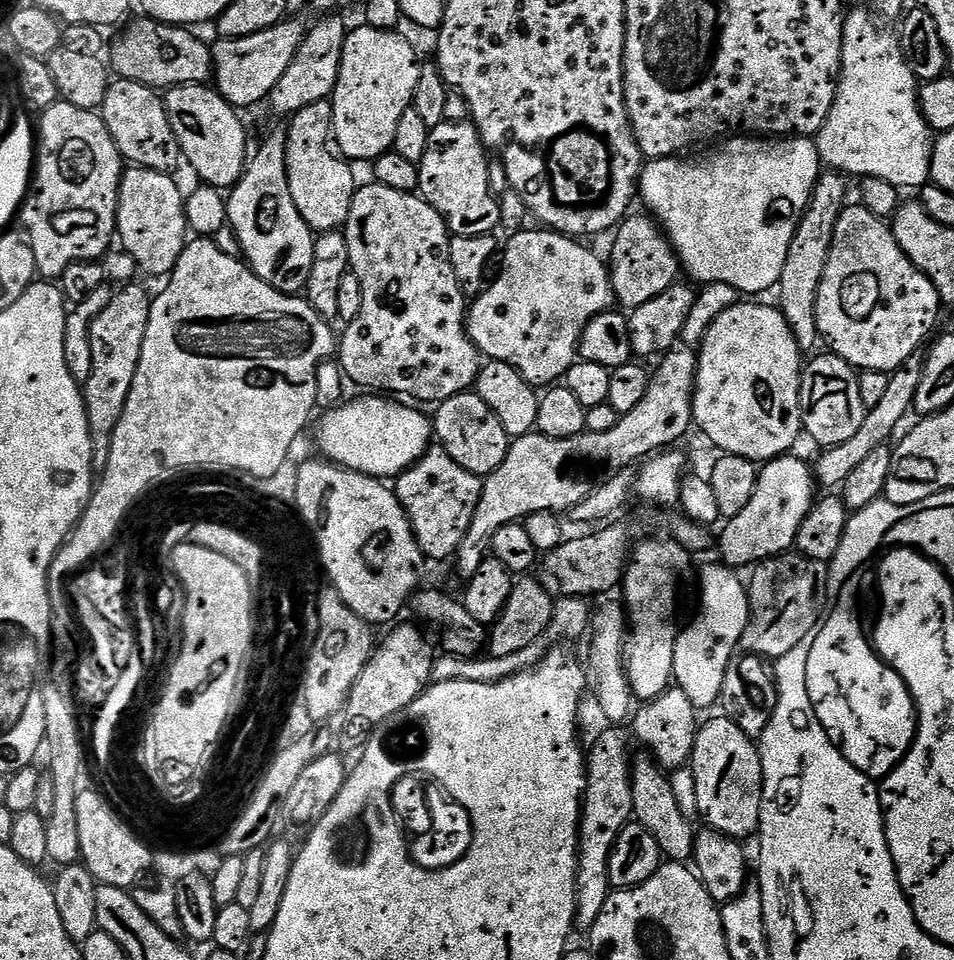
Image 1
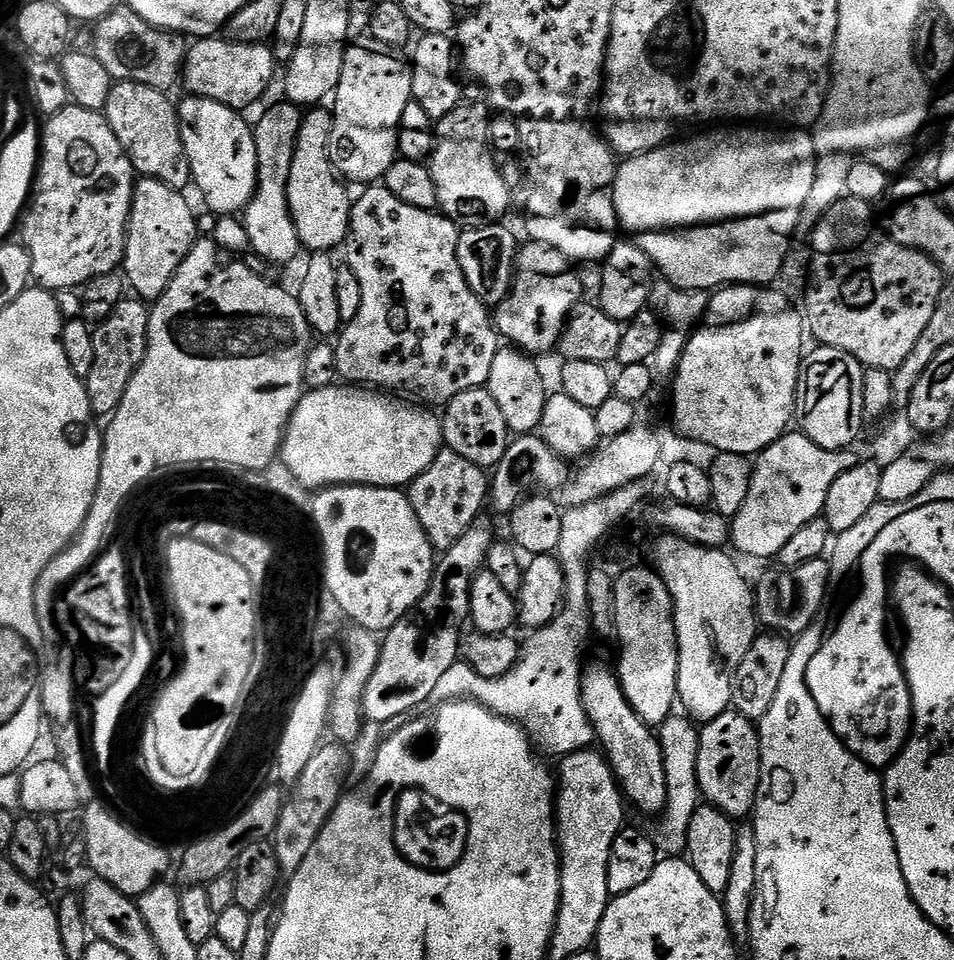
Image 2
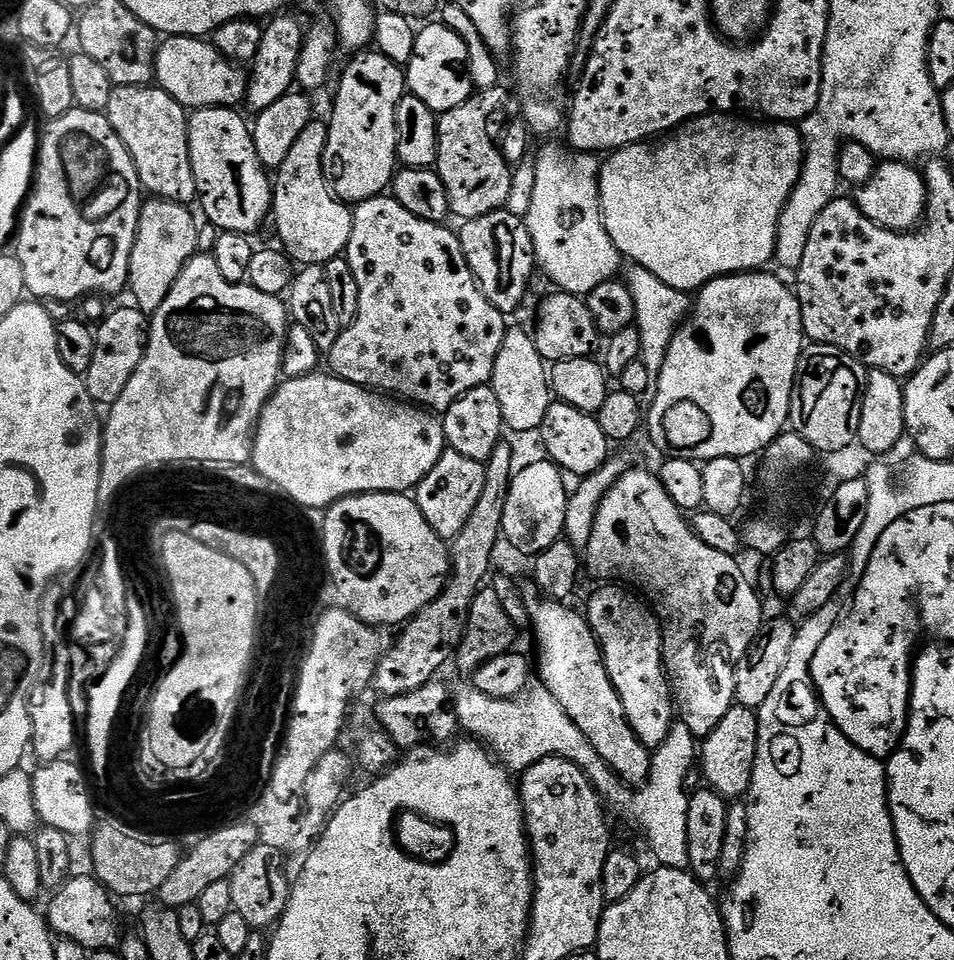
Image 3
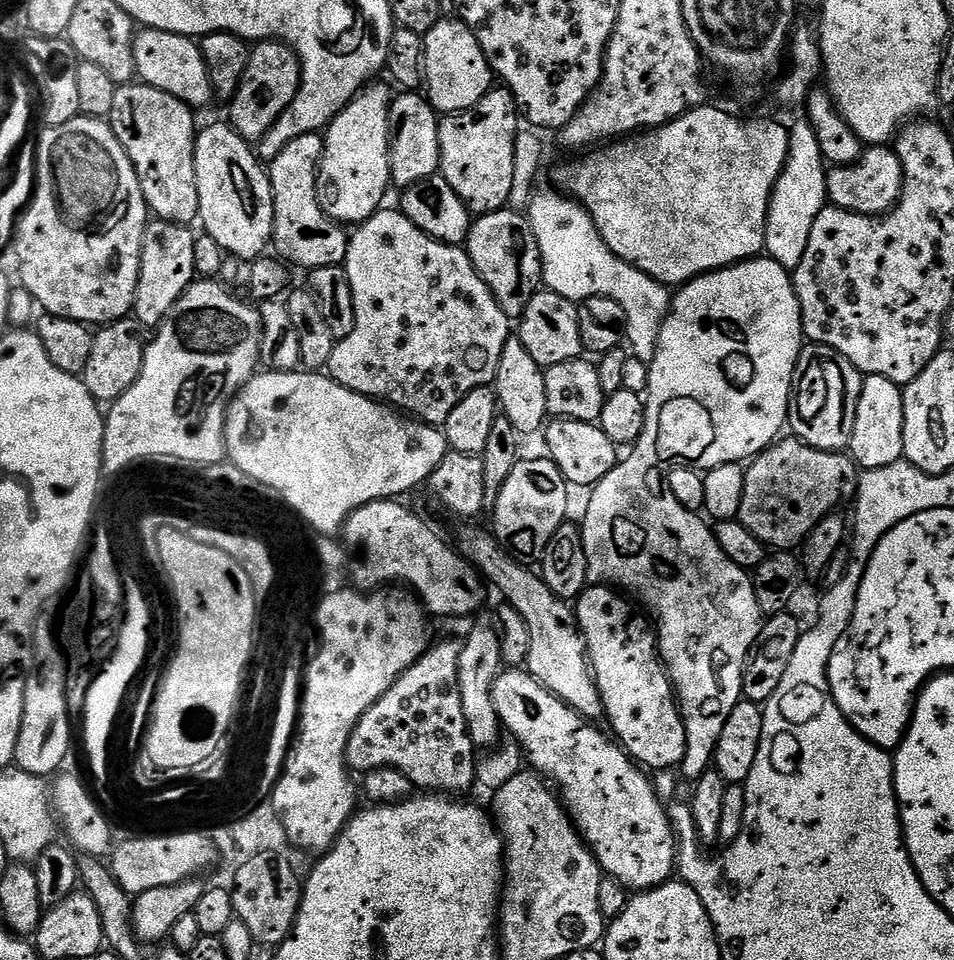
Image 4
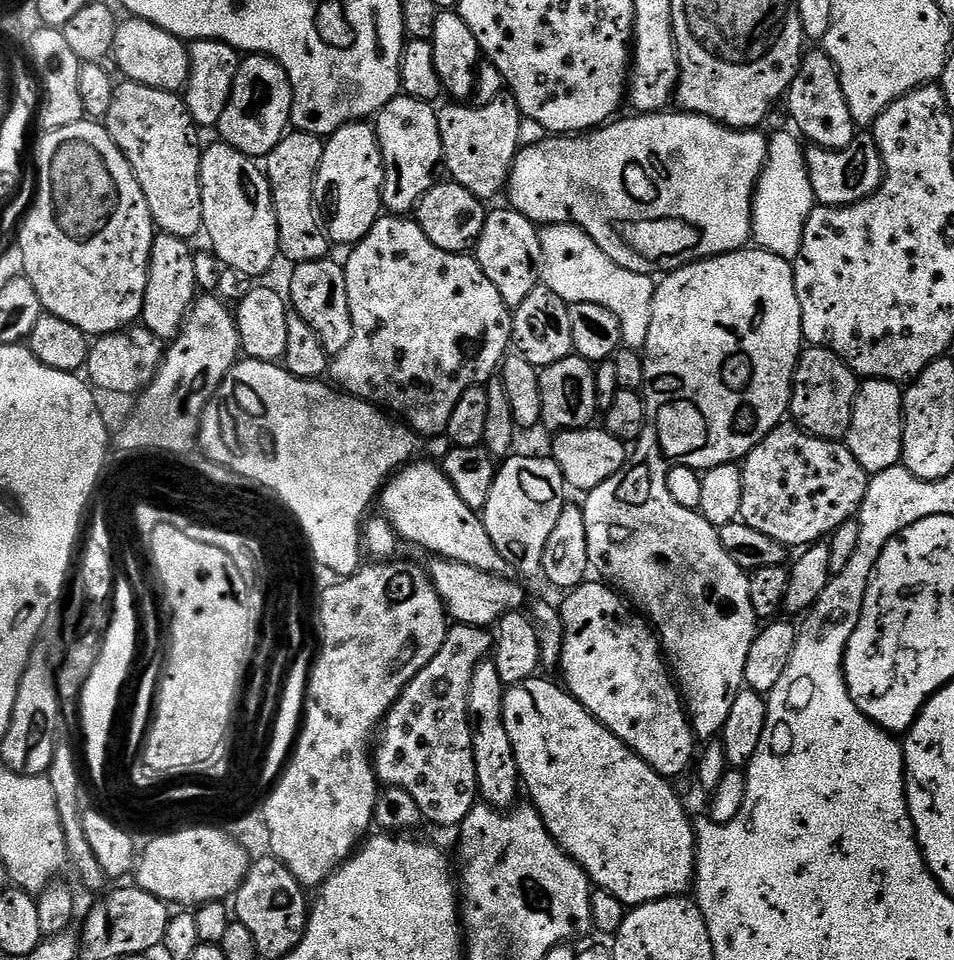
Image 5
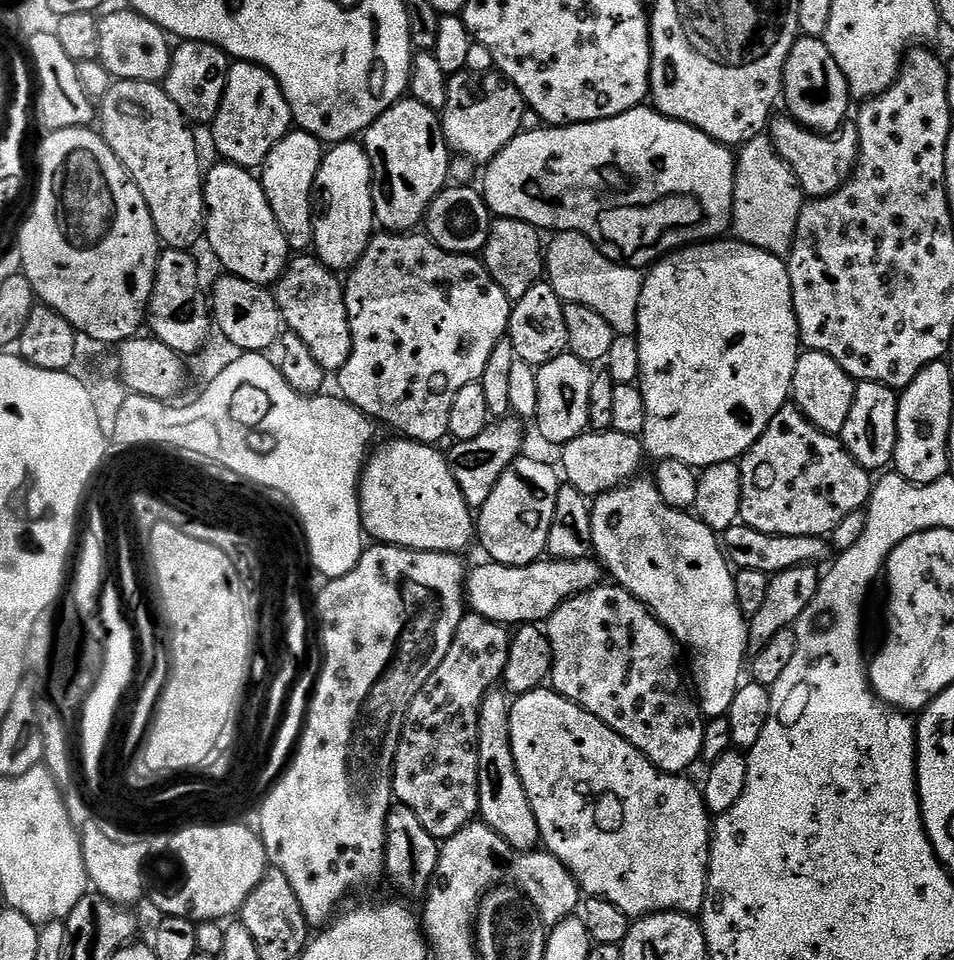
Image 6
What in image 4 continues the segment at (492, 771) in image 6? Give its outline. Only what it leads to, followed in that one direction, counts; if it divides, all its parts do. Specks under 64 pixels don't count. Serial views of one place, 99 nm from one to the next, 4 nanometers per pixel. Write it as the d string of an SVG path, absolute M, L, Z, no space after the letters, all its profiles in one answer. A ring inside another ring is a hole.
M480 624L468 637L463 637L460 646L458 682L462 694L462 714L466 714L466 726L473 745L480 750L491 749L497 743L496 735L501 735L502 732L498 710L494 710L492 697L492 684L505 667L500 639L501 633L495 627L492 629Z

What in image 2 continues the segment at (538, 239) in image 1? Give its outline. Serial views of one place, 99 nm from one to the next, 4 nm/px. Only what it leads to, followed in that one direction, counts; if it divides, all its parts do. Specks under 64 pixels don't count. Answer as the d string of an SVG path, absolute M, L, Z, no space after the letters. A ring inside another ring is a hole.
M528 242L516 253L516 274L512 278L512 289L508 297L495 305L494 323L496 331L509 345L521 352L537 354L548 352L560 343L564 325L572 309L581 303L580 280L572 273L573 265L558 250L545 244Z

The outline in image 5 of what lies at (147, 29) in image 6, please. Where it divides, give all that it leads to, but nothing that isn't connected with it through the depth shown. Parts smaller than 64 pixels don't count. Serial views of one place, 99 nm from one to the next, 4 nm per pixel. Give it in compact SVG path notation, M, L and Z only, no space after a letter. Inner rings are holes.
M124 18L117 23L112 59L125 81L150 86L163 92L183 93L188 86L190 58L188 44L164 28L139 18Z

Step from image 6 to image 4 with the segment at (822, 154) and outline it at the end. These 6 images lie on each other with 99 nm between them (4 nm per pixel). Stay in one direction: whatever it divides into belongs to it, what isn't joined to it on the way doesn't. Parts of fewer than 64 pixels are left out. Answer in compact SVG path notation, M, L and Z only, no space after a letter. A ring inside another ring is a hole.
M868 146L859 160L853 164L841 164L827 169L828 197L831 207L844 208L848 212L861 212L864 216L883 216L896 207L904 185L904 171L898 154L888 146Z

